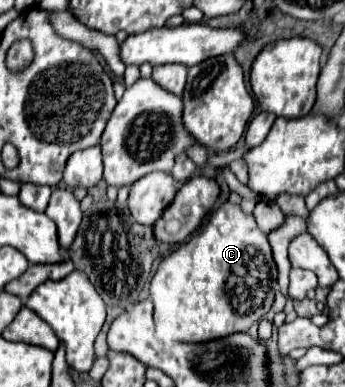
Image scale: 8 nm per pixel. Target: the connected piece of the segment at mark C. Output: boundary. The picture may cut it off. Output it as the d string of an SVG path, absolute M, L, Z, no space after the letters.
M222 203L210 213L210 219L200 231L196 231L184 245L180 245L158 265L158 271L150 283L158 339L194 343L226 337L236 331L248 331L270 311L278 287L276 277L278 271L272 261L268 235L260 231L254 215L244 213L236 203Z

